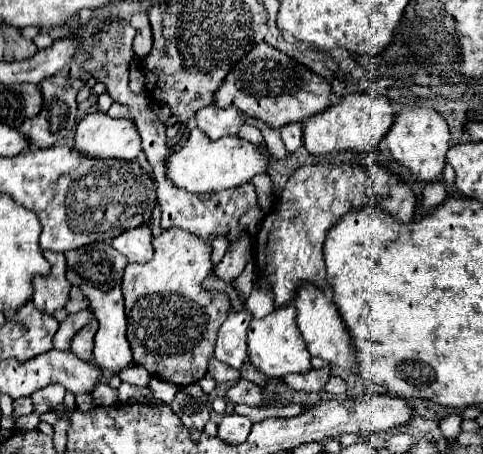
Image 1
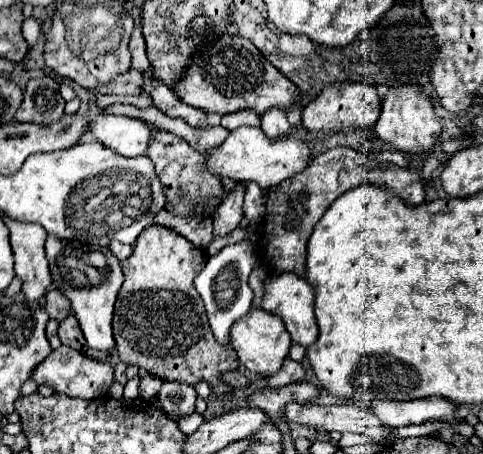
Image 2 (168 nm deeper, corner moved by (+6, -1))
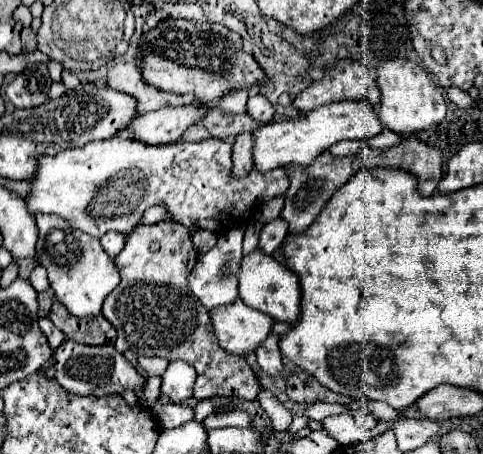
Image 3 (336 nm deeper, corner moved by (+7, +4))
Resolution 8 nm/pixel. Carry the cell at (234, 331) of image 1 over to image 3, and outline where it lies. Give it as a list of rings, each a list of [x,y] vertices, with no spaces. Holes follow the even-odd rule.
[[[234,225],[218,237],[218,243],[198,259],[196,267],[188,275],[188,283],[192,293],[202,301],[206,309],[216,309],[222,305],[230,305],[240,299],[238,295],[238,275],[240,275],[240,261],[242,261],[242,237],[244,225]]]

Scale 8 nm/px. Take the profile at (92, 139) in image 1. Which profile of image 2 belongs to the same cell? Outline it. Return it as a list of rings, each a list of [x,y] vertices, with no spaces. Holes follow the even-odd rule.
[[[99,116],[91,122],[89,132],[121,156],[145,154],[151,142],[151,128],[145,122],[127,116]]]

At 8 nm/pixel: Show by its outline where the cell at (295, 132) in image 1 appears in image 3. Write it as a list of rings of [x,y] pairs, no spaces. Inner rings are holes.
[[[252,95],[248,99],[248,115],[260,123],[270,123],[274,119],[274,107],[264,95]]]

